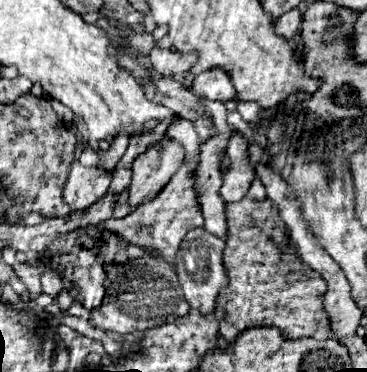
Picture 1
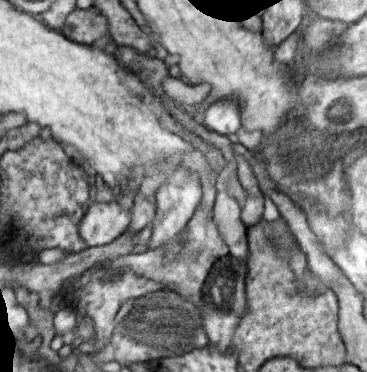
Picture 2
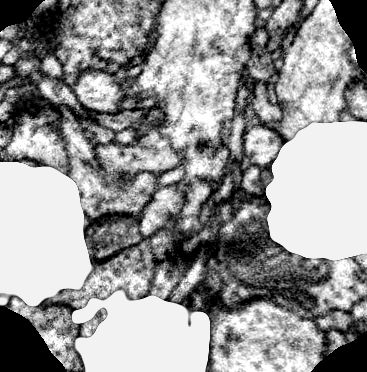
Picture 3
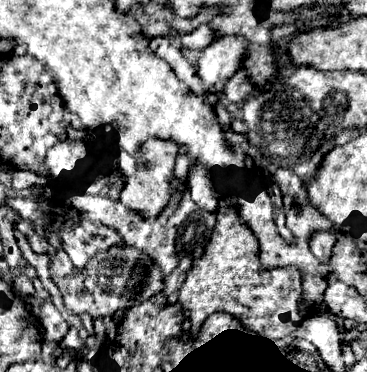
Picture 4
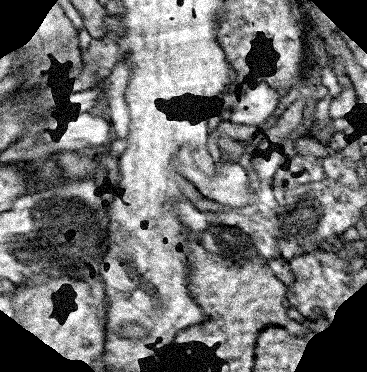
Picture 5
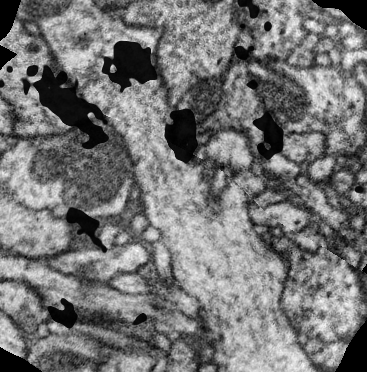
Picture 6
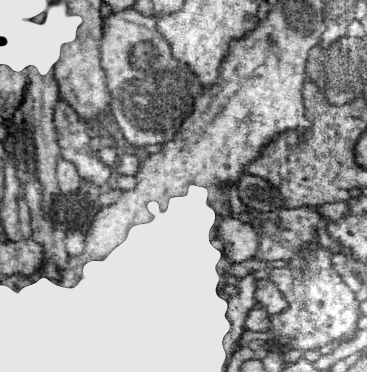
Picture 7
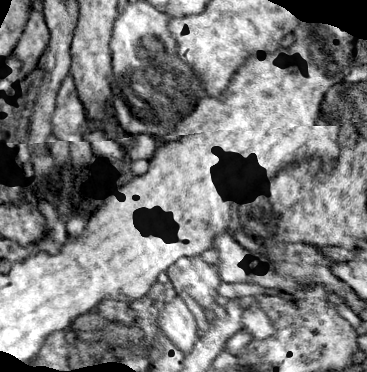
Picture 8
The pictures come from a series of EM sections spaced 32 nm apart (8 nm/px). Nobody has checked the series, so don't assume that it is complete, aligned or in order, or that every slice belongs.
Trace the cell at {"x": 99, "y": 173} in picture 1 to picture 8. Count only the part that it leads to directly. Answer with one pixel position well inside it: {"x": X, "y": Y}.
{"x": 177, "y": 322}

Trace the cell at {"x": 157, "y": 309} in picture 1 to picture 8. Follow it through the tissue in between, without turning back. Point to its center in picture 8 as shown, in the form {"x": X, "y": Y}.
{"x": 312, "y": 339}

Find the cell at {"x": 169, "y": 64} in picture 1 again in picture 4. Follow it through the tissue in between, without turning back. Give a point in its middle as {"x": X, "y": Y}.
{"x": 205, "y": 35}

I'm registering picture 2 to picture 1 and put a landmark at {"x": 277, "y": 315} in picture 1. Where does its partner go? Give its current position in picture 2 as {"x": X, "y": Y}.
{"x": 294, "y": 342}

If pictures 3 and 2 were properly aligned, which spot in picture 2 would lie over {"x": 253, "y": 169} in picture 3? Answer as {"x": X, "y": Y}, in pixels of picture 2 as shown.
{"x": 239, "y": 131}

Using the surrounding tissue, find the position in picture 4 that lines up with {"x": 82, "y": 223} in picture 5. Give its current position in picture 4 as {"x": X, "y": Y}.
{"x": 269, "y": 129}

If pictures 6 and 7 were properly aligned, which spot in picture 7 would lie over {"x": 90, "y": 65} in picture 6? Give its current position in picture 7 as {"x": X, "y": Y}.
{"x": 249, "y": 74}

